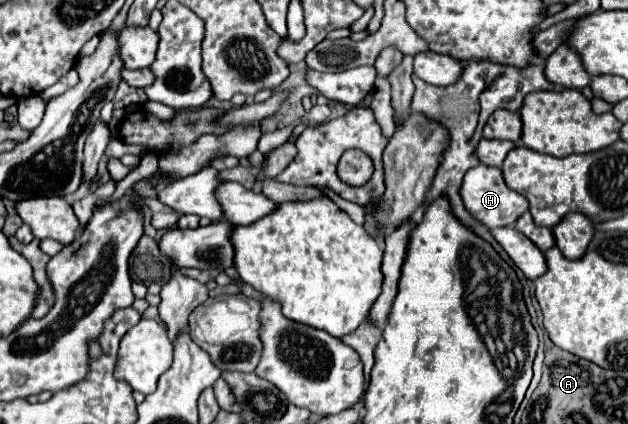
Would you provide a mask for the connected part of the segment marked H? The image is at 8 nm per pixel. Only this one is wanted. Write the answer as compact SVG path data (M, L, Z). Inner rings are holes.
M478 164L476 168L466 172L462 188L460 188L460 196L462 196L466 210L490 230L500 228L500 226L512 226L528 210L528 200L504 184L502 170L490 168L484 164Z

